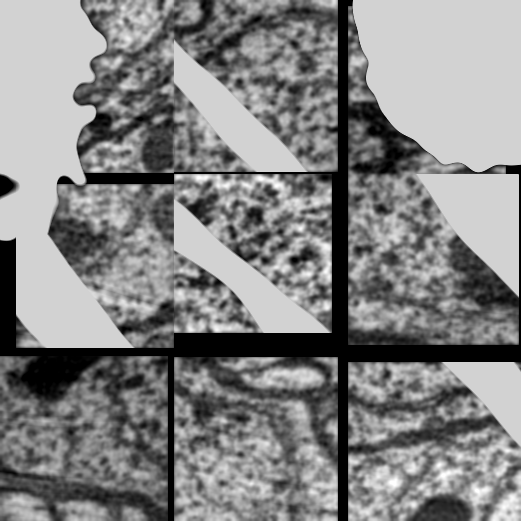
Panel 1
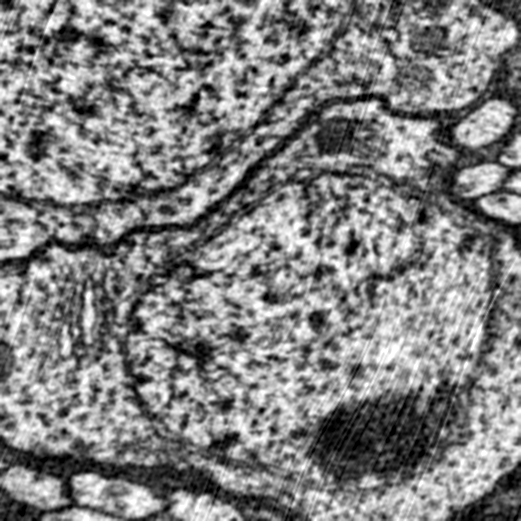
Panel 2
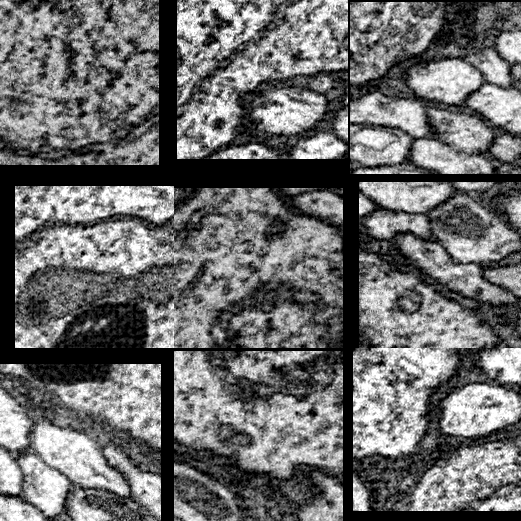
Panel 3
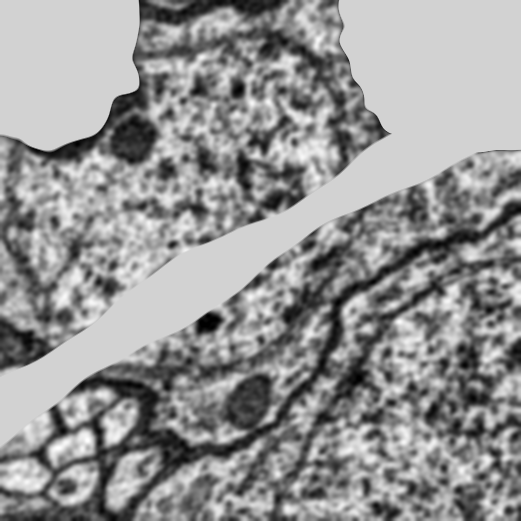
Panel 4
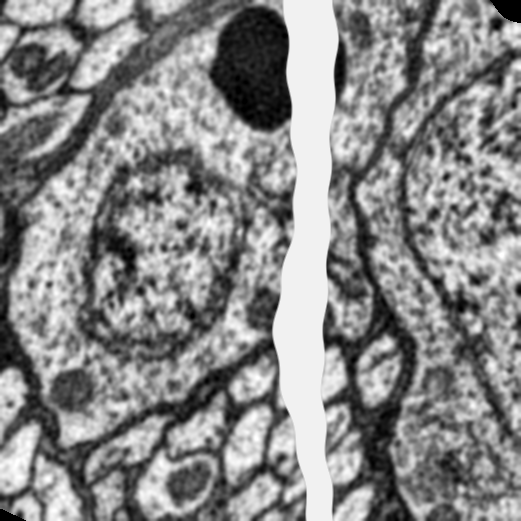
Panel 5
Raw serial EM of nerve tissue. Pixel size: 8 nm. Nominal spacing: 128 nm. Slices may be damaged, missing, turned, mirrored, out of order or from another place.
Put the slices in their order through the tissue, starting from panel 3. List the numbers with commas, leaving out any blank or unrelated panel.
3, 5, 1, 4, 2

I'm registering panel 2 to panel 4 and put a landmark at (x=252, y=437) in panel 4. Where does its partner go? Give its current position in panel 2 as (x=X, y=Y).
(x=334, y=109)

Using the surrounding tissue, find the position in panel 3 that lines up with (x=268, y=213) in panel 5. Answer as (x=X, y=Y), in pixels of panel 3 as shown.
(x=201, y=268)

